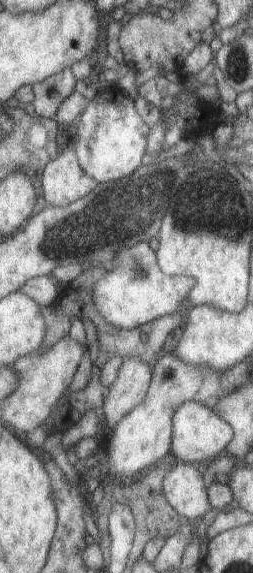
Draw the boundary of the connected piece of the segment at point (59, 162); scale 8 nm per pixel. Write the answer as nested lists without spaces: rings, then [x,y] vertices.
[[[76,138],[70,140],[60,158],[48,164],[42,180],[44,198],[50,206],[70,206],[76,200],[82,200],[82,196],[94,192],[98,184],[100,182],[82,168]]]

